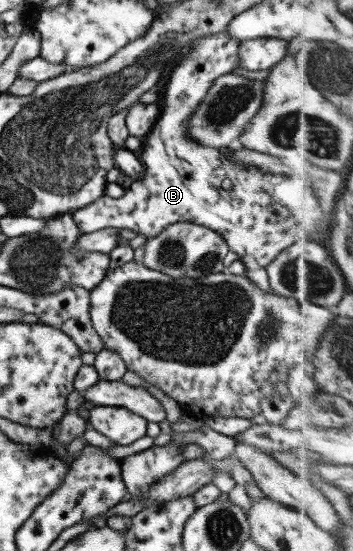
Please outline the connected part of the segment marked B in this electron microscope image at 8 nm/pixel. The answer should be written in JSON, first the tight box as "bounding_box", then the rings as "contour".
{"bounding_box":[72,30,325,292],"contour":[[[227,30],[215,35],[204,35],[194,39],[189,56],[182,57],[172,66],[173,72],[167,81],[167,88],[159,96],[160,114],[152,130],[144,137],[143,153],[141,161],[146,167],[146,172],[141,179],[136,179],[129,185],[120,198],[111,198],[103,195],[94,203],[76,209],[72,213],[74,223],[82,233],[93,233],[106,227],[117,229],[130,229],[137,235],[145,235],[151,239],[159,235],[166,227],[179,222],[191,222],[204,225],[215,230],[227,242],[231,252],[238,255],[238,259],[245,265],[245,276],[255,285],[267,292],[272,291],[268,280],[267,266],[284,249],[291,247],[295,241],[311,241],[315,235],[319,235],[325,210],[321,207],[321,201],[313,189],[313,180],[299,173],[294,175],[275,175],[262,169],[245,166],[237,160],[229,160],[229,149],[215,149],[203,146],[194,139],[188,137],[186,127],[189,116],[205,97],[216,77],[229,74],[232,69],[239,67],[238,51],[240,42],[231,37]]]}

